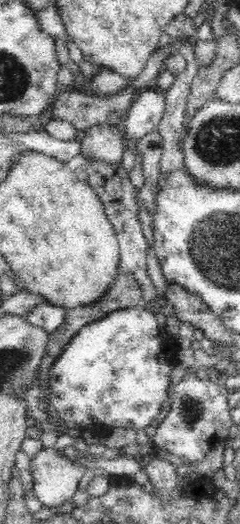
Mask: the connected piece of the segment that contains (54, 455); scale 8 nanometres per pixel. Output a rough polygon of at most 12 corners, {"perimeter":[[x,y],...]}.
{"perimeter":[[55,447],[30,462],[43,506],[72,501],[86,471]]}

